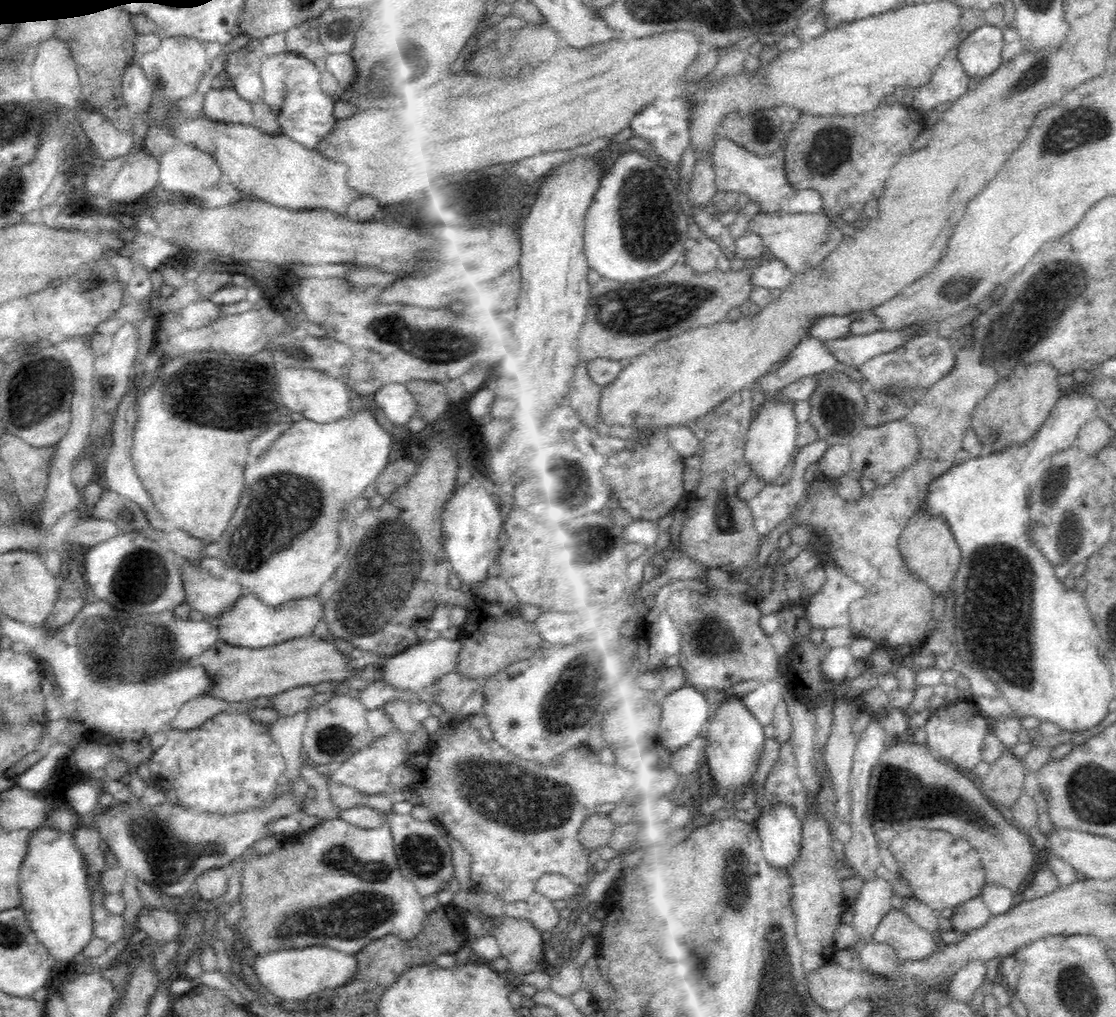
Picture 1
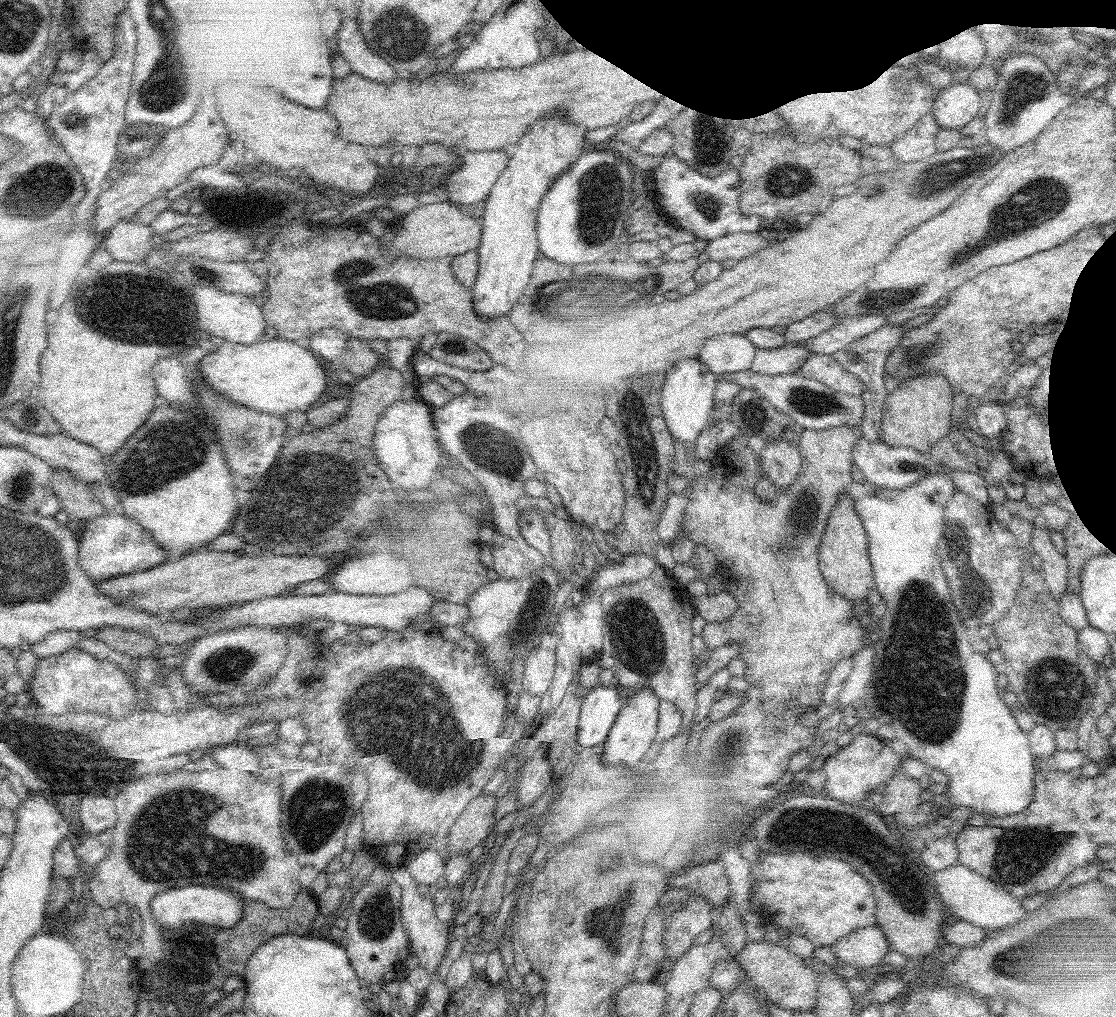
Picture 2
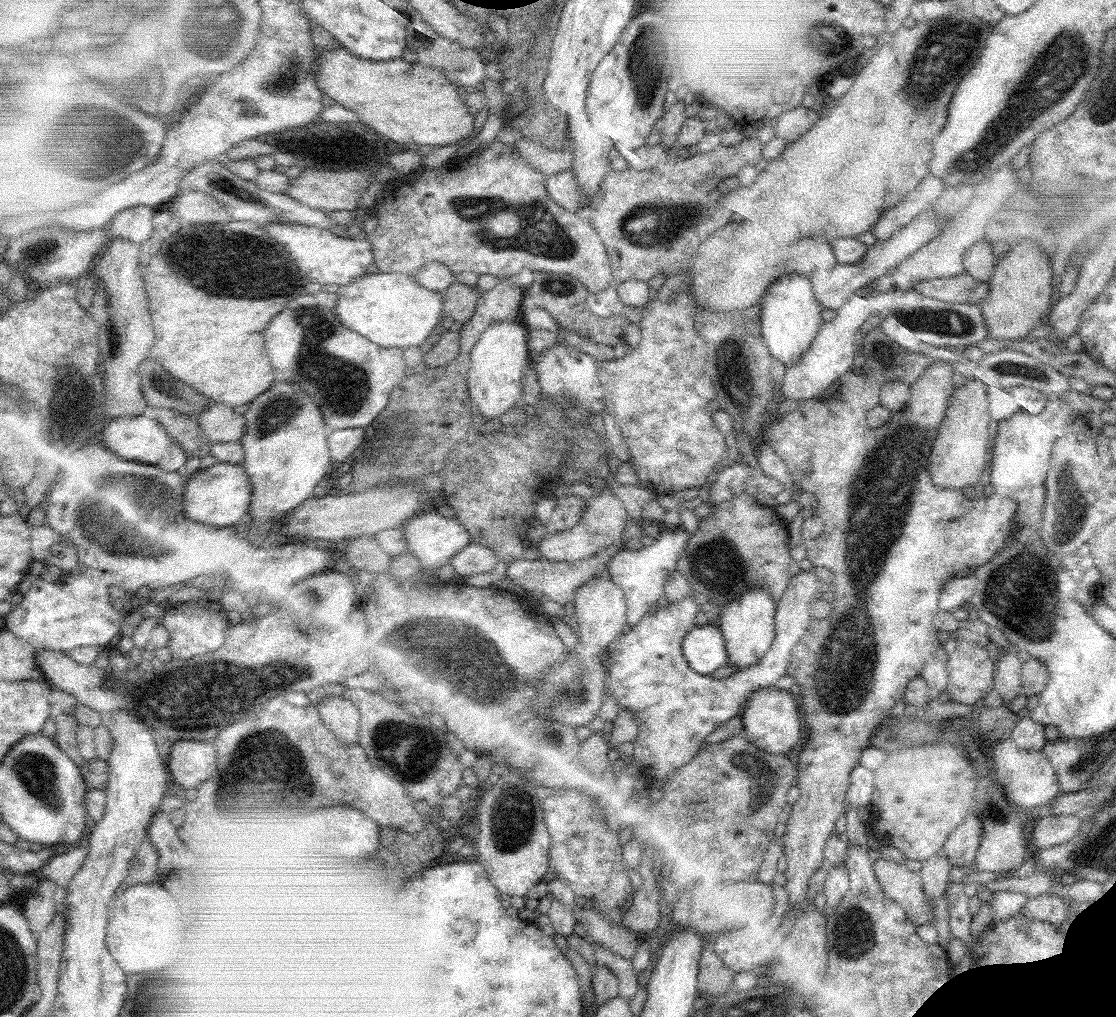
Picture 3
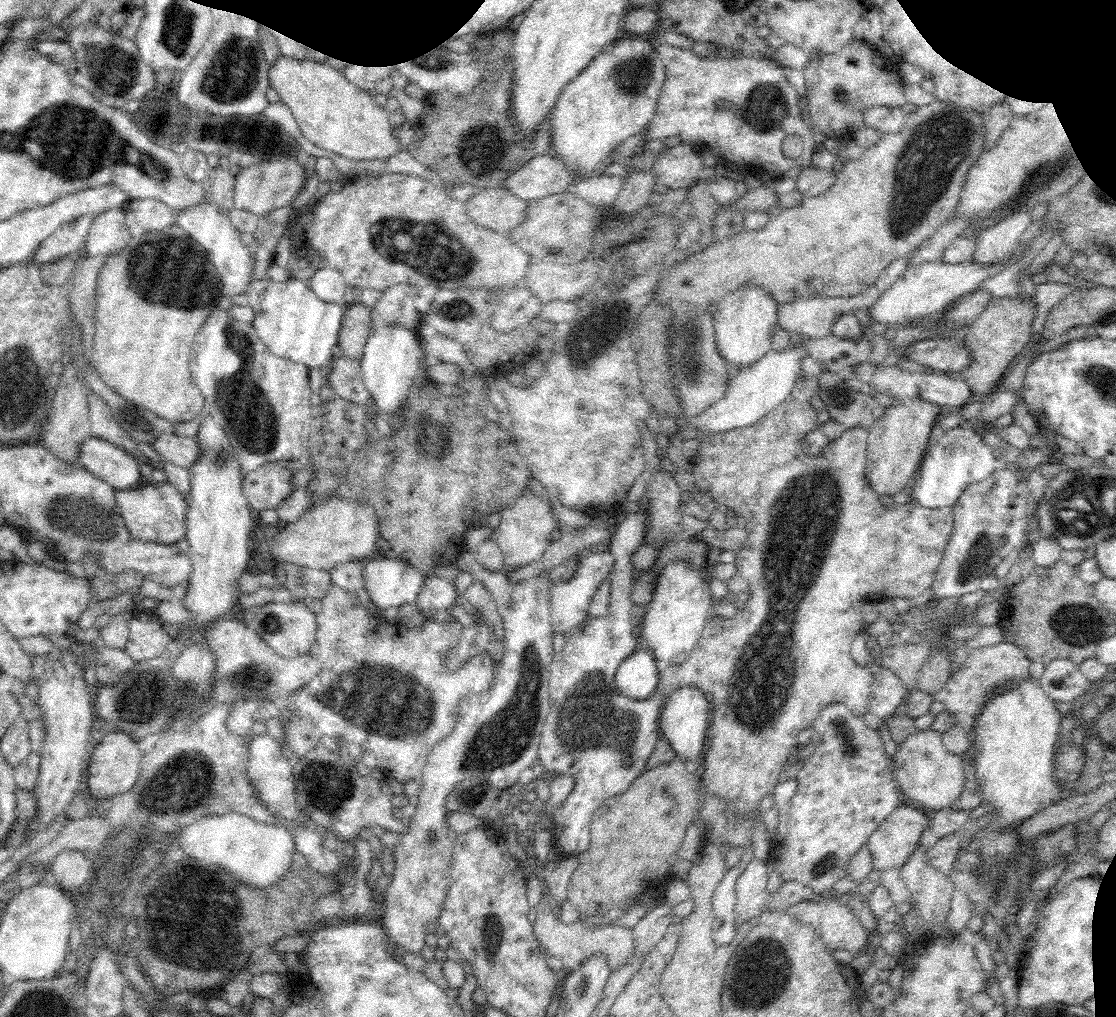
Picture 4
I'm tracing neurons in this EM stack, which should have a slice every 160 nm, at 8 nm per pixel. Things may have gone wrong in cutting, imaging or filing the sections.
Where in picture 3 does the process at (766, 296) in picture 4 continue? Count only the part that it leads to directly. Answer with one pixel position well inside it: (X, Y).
(790, 315)

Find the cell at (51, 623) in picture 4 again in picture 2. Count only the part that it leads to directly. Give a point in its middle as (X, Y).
(2, 578)

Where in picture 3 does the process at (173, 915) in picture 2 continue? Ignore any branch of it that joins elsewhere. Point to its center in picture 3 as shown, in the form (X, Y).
(345, 832)

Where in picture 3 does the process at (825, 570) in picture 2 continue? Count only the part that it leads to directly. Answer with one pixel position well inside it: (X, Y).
(958, 454)

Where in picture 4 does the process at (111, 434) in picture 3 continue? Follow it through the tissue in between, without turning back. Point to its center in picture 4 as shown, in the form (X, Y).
(116, 468)

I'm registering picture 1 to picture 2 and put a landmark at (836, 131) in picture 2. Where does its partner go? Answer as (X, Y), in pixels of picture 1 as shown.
(876, 76)

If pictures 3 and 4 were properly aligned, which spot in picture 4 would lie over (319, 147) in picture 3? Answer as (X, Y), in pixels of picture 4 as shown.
(249, 147)

